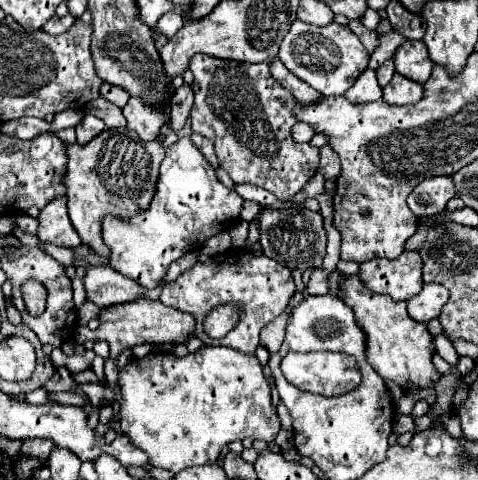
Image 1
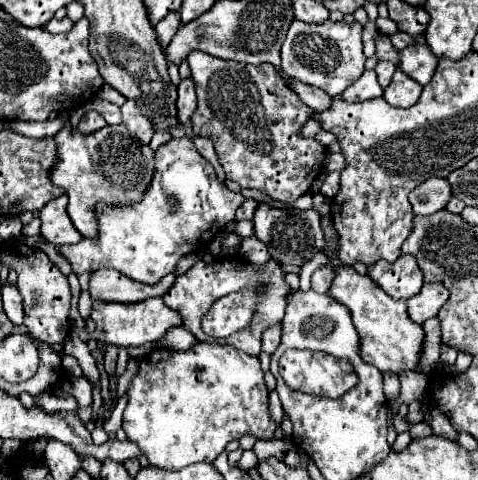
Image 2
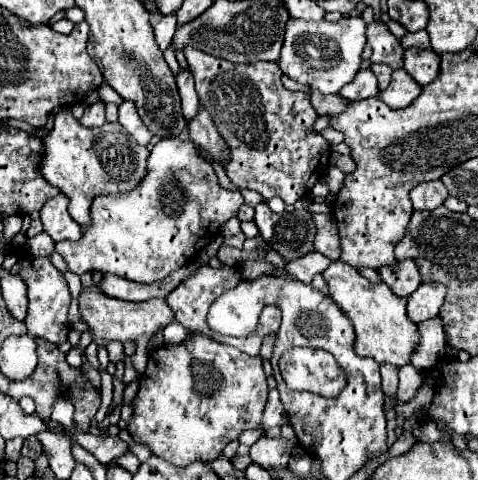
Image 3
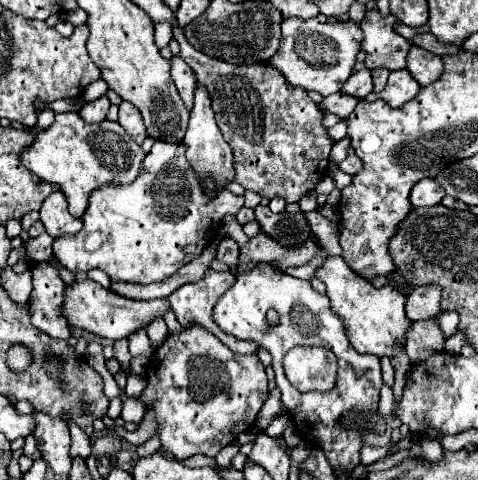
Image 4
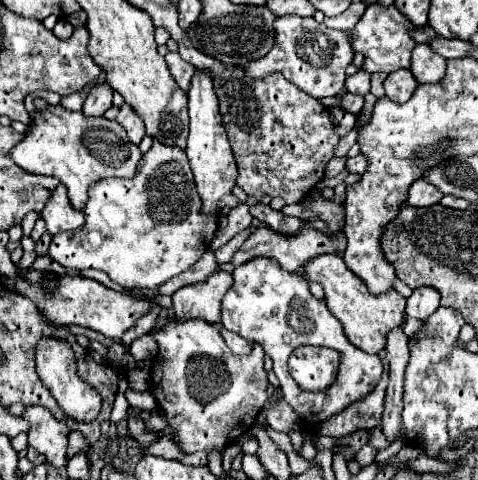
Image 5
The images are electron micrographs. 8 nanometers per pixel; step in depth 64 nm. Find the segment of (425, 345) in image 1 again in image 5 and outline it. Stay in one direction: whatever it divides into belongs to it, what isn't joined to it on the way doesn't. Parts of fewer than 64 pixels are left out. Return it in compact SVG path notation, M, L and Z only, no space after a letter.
M320 254L320 256L312 258L312 260L308 260L308 262L304 264L304 268L302 268L302 276L304 276L306 280L310 280L310 282L318 282L318 284L324 288L324 294L326 294L324 300L326 300L328 310L342 322L348 340L350 340L354 346L358 346L360 350L368 352L368 354L378 354L378 352L384 348L384 344L386 344L386 334L388 334L388 330L392 330L392 328L404 324L404 304L406 304L406 298L400 296L398 292L386 292L384 296L372 296L372 294L364 288L364 282L344 264L342 256L338 256L338 254Z

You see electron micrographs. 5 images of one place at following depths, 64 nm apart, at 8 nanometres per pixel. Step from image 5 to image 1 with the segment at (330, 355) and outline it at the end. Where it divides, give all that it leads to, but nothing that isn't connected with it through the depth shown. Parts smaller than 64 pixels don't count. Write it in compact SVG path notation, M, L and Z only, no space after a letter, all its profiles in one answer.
M288 352L282 358L280 364L286 380L304 390L304 392L312 392L312 394L322 394L322 396L342 396L350 390L354 390L360 384L360 370L356 360L352 360L352 356L348 354L338 354L338 352Z

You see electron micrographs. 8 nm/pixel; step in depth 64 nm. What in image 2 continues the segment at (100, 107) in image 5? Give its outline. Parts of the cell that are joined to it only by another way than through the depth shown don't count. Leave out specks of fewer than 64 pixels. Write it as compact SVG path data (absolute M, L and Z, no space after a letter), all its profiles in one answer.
M96 110L86 112L84 118L82 118L80 124L78 124L80 132L94 132L94 130L100 130L102 126L106 126L106 120L104 120Z

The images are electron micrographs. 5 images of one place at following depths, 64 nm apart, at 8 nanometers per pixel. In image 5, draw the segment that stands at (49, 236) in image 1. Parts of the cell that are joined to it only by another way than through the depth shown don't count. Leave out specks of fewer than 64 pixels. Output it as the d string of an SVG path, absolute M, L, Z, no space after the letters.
M60 184L52 194L52 200L48 208L44 208L42 218L46 220L46 228L52 236L64 230L76 230L84 226L84 212L72 208L68 198L68 188L64 184Z

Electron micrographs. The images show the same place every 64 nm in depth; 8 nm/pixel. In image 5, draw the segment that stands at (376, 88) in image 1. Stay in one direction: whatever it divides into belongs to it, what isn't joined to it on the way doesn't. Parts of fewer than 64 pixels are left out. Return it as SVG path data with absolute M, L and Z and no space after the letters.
M358 70L356 74L348 76L346 78L346 90L352 92L352 94L368 94L370 92L370 74L364 72L364 70Z

